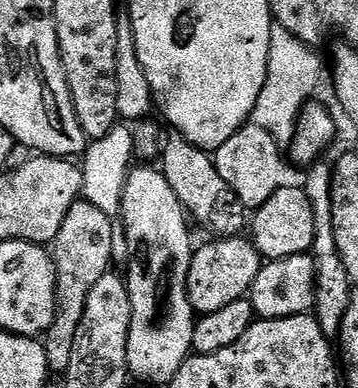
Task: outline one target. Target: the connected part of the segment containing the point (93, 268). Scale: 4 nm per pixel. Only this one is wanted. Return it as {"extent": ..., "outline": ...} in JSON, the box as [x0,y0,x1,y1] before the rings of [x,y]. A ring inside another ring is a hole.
{"extent":[43,200,114,372],"outline":[[[78,200],[63,216],[63,228],[59,228],[56,238],[51,243],[51,253],[55,264],[57,277],[57,311],[55,320],[51,320],[51,328],[47,328],[43,335],[47,364],[50,371],[63,372],[71,364],[71,352],[75,348],[75,332],[79,328],[79,320],[83,320],[83,308],[87,308],[87,296],[91,296],[91,288],[103,280],[105,274],[110,273],[113,261],[113,227],[114,219],[107,216],[107,212],[99,212],[95,204]]]}

